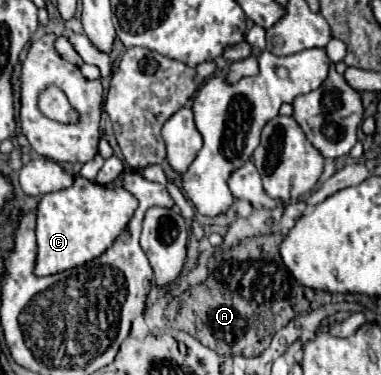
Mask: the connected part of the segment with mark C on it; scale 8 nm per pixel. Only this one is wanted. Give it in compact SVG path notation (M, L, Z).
M84 177L68 189L46 193L36 209L38 257L34 273L46 277L96 259L114 243L116 235L124 231L136 207L136 197L126 189L110 189Z

